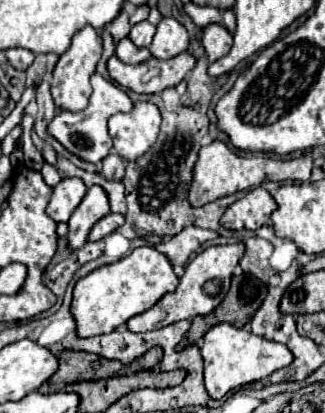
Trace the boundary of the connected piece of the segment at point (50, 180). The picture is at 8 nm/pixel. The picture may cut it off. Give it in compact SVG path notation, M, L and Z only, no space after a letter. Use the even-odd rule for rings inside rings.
M45 163L45 165L43 165L43 169L41 169L41 173L43 173L43 177L45 177L45 183L47 183L49 187L55 187L55 185L61 181L59 169L57 169L55 165L51 165L51 163Z

